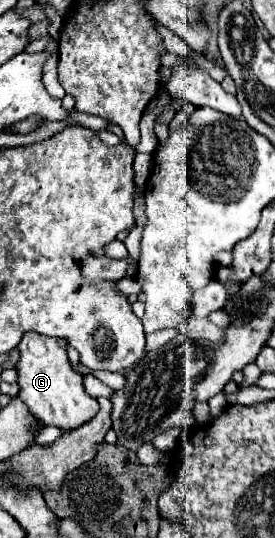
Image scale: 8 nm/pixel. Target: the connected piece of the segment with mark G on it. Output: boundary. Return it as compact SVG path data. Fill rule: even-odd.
M28 334L20 342L20 362L18 362L18 398L30 408L30 412L44 426L58 426L62 432L74 430L86 422L90 422L100 406L96 398L92 398L84 384L82 376L70 368L68 362L68 342L60 338L48 338L40 334Z

